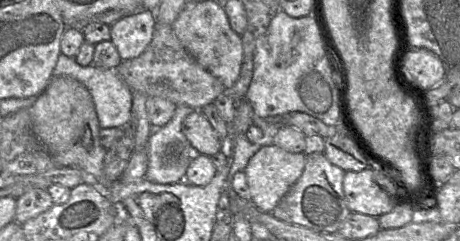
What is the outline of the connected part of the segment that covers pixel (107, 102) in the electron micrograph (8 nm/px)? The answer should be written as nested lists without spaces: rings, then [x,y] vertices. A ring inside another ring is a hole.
[[[60,53],[53,70],[53,76],[72,77],[86,86],[92,95],[101,128],[124,128],[130,124],[133,92],[119,76],[116,69],[101,69],[93,64],[81,66],[74,58]]]

